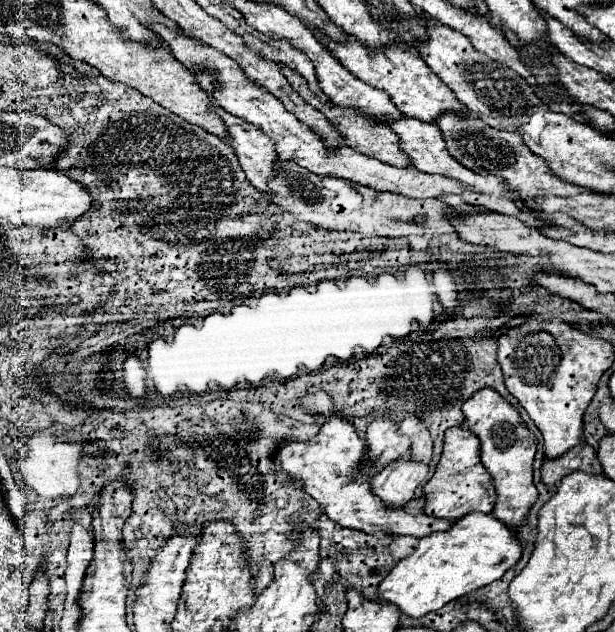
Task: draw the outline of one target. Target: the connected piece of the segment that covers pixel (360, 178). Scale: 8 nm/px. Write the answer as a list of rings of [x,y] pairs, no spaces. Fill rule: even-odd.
[[[153,24],[153,30],[169,44],[175,60],[179,60],[181,64],[191,66],[191,68],[209,68],[217,74],[217,92],[213,96],[215,104],[225,108],[229,114],[239,116],[239,118],[247,120],[249,124],[255,124],[267,136],[271,136],[275,140],[277,154],[281,160],[295,160],[297,164],[301,164],[303,168],[307,168],[309,172],[319,174],[319,176],[337,176],[337,178],[345,178],[345,180],[369,186],[369,188],[379,190],[379,192],[383,192],[383,190],[397,192],[397,194],[409,196],[409,198],[437,198],[437,196],[447,194],[447,192],[451,192],[451,194],[461,192],[461,184],[457,184],[457,180],[449,180],[445,176],[423,174],[423,172],[417,172],[417,168],[413,168],[413,166],[401,170],[401,168],[389,166],[381,160],[367,158],[345,144],[337,152],[327,152],[323,140],[317,138],[315,132],[311,132],[311,128],[307,128],[293,114],[289,114],[283,108],[283,104],[275,100],[275,96],[269,96],[263,88],[255,86],[251,80],[245,80],[245,74],[241,72],[241,68],[237,68],[237,64],[233,64],[233,60],[229,60],[221,52],[217,52],[217,50],[213,50],[213,48],[209,48],[193,38],[181,36],[179,32],[169,32],[161,24]]]

